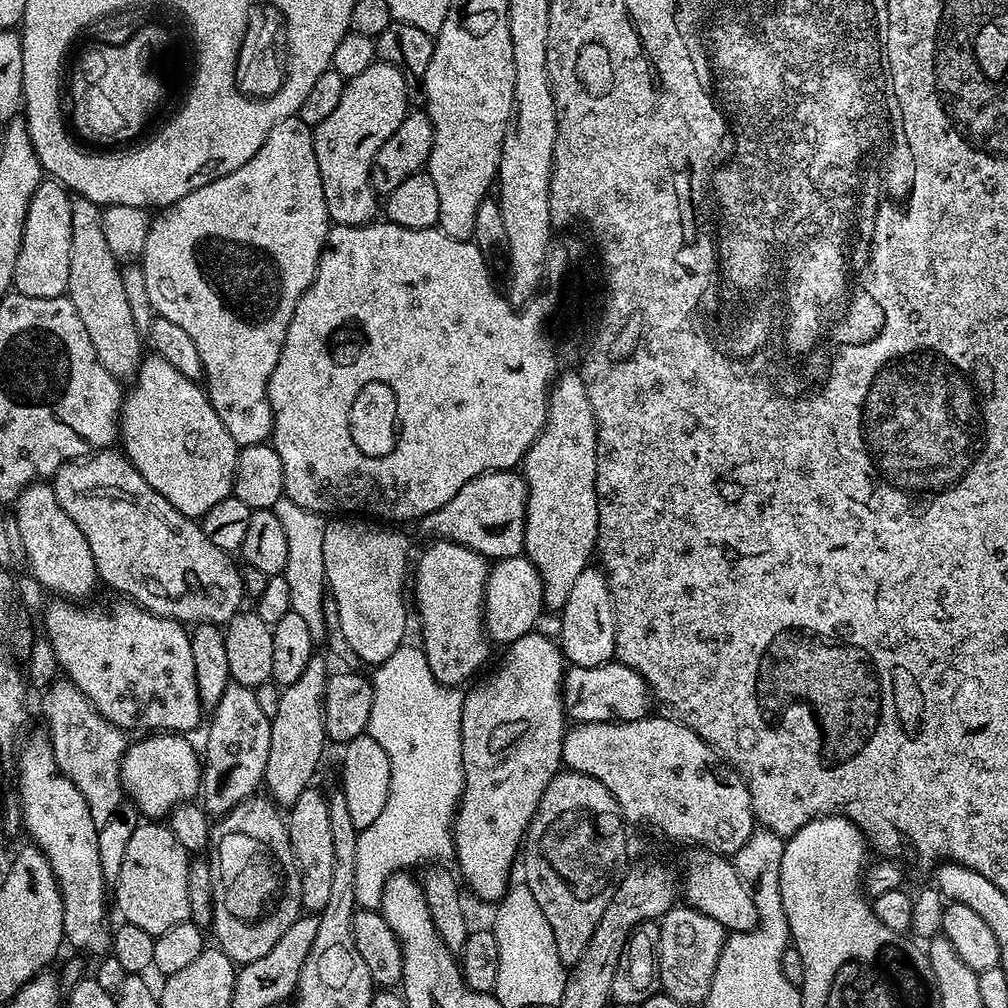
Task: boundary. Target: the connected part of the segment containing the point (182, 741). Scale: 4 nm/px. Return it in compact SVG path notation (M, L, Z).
M161 731L159 734L148 734L145 740L137 744L129 743L120 762L120 783L127 799L135 804L137 813L144 818L164 818L178 804L191 801L194 794L201 791L202 760L198 752L192 749L191 739L175 732Z

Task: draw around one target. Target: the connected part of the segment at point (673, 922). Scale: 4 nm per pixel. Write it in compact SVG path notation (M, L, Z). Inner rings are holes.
M673 906L659 921L660 926L660 983L663 995L686 1006L703 1005L714 982L714 970L722 954L726 930L714 918L696 908Z

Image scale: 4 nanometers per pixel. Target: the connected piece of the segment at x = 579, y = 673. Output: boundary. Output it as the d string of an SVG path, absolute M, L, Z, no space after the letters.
M609 662L602 666L569 667L564 674L562 695L567 719L582 724L640 720L650 712L650 693L644 677L619 662Z

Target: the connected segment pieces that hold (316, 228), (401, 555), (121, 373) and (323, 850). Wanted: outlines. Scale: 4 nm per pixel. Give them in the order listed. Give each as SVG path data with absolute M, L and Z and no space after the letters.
M299 115L286 118L266 134L266 142L258 146L258 154L246 162L246 166L238 166L230 174L210 182L206 186L198 186L186 198L178 198L169 208L159 213L160 217L152 220L152 229L146 234L146 246L142 257L142 267L146 278L146 294L150 294L152 310L156 316L170 318L174 326L186 330L198 350L198 358L202 358L204 374L203 383L206 385L208 401L214 406L214 414L222 418L222 426L230 430L230 438L240 448L263 444L272 434L272 411L268 401L268 383L270 374L274 374L274 366L278 366L278 354L282 354L282 346L286 342L286 330L294 318L294 310L302 298L302 294L314 282L320 256L326 250L328 243L328 207L322 194L322 178L318 174L318 158L314 158L314 142L312 141L313 125L300 120Z
M338 516L330 521L326 522L326 531L325 531L325 542L322 546L322 554L325 556L325 567L326 567L326 576L328 582L328 588L330 591L330 596L334 598L336 604L336 616L338 618L338 626L342 634L343 640L346 642L347 646L354 652L355 656L362 660L364 663L369 664L369 666L375 666L386 661L387 658L390 658L390 655L394 654L394 651L400 648L400 645L405 641L406 634L406 624L408 622L408 616L410 620L410 614L406 612L406 604L404 602L404 596L406 600L406 579L408 573L406 574L406 568L410 566L410 560L408 564L408 542L405 536L392 529L395 527L386 525L386 524L377 524L378 527L374 524L373 521L370 521L366 518L361 518L358 516Z
M78 195L72 196L70 278L66 295L70 302L74 302L74 310L78 310L78 318L82 318L82 326L86 326L86 334L90 334L90 342L98 354L98 362L102 362L102 366L106 366L106 370L115 380L124 382L135 373L142 359L142 351L140 352L142 334L134 322L134 314L130 314L130 302L126 299L126 289L122 286L121 261L110 250L110 242L106 242L106 230L102 230L103 217L101 205Z
M310 786L298 794L298 802L294 802L286 812L288 837L294 854L294 862L298 866L298 878L301 882L300 907L305 913L319 914L330 898L332 871L334 871L334 845L330 835L330 810L328 796L320 793L316 786Z

